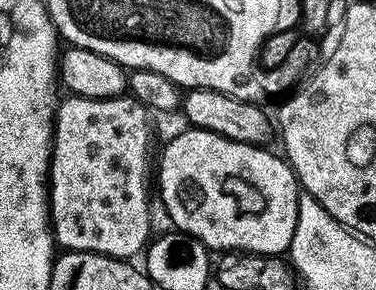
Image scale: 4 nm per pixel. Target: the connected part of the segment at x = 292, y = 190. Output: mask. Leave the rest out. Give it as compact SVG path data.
M188 130L182 136L177 136L165 148L161 160L159 156L159 168L161 164L161 200L165 203L165 208L169 211L169 216L173 219L173 224L178 233L190 236L204 244L213 254L252 254L254 256L276 256L284 257L289 251L289 247L293 245L295 238L295 230L299 222L299 206L303 189L294 174L293 169L280 155L276 156L270 149L265 146L255 144L240 144L234 140L223 138L219 134L211 134L210 132L202 132L200 130Z

